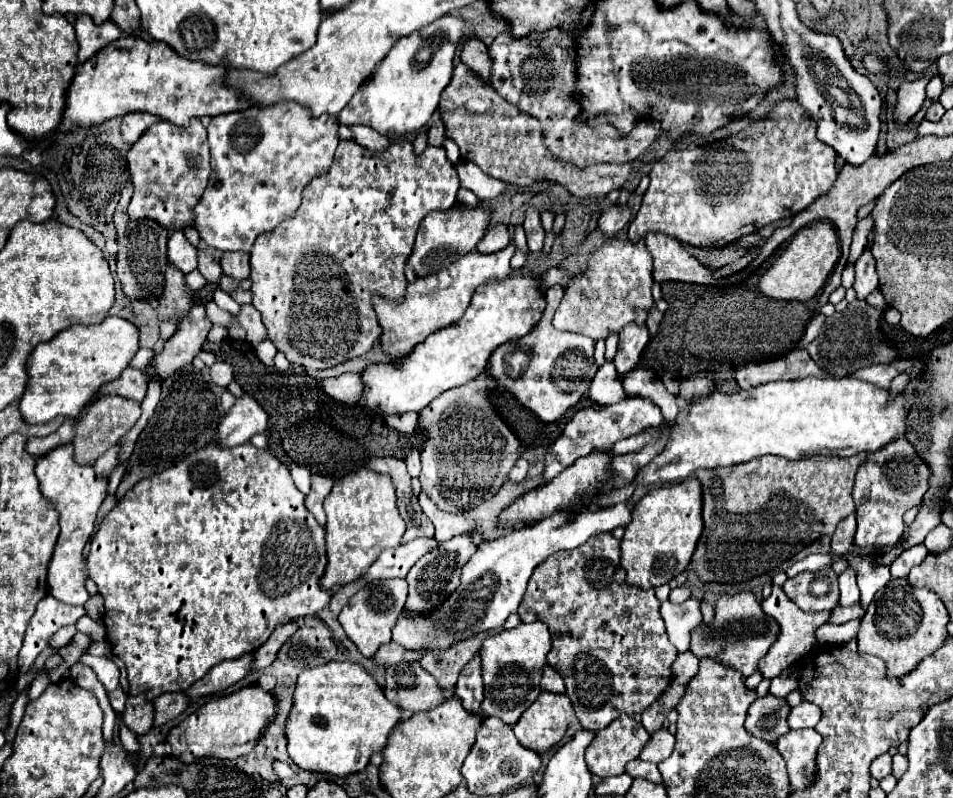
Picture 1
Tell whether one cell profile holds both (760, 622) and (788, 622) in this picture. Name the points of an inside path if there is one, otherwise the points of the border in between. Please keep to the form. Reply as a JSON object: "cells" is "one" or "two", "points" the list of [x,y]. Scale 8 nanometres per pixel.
{"cells":"two","points":[[756,672],[759,661],[775,644],[780,631],[779,624],[773,617],[763,611],[760,603]]}

